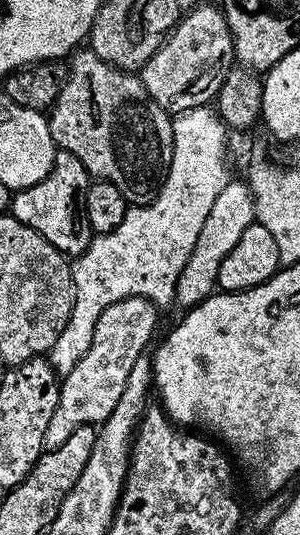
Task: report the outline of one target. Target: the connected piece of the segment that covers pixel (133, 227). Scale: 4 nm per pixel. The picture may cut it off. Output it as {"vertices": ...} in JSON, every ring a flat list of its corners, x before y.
{"vertices":[[211,105,190,109,184,114,177,115,171,121,172,145,168,158,176,158,176,186,172,182,162,182,160,195,149,206,129,205,126,220,114,228,114,232,106,232,93,237,86,252,79,255,71,263,72,279,76,295,70,312,70,320,66,320,66,328,58,332,58,340,54,340,52,349,46,357,56,369,57,375,63,376,86,356,90,340,94,336,94,324,98,324,98,316,110,308,110,304,118,304,118,300,127,298,145,298,153,307,172,306,176,301,176,285,178,276,186,264,186,260,194,250,198,235,206,222,207,213,214,204,215,197,230,180,230,174,225,166,226,162,226,133,228,128,221,121,215,107]]}

